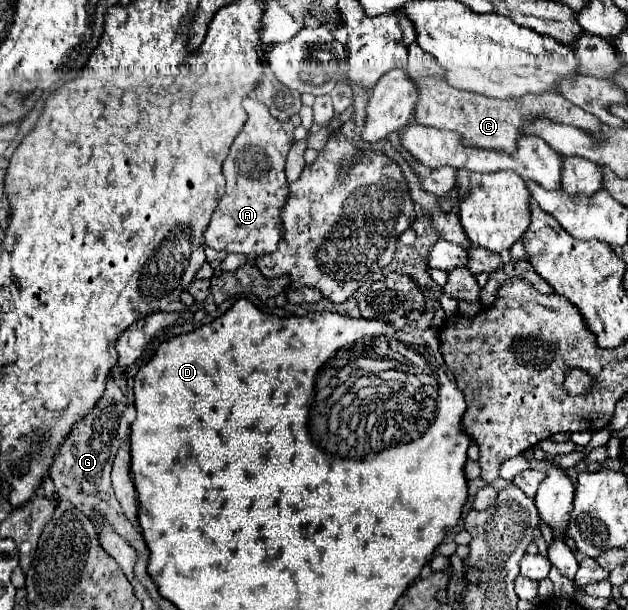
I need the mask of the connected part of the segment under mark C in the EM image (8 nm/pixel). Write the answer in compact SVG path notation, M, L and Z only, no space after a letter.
M416 43L408 47L408 65L404 71L418 87L418 103L414 107L416 123L456 131L460 139L472 147L486 147L486 149L512 153L516 149L518 137L522 137L520 125L530 123L542 115L556 123L574 125L586 131L596 131L600 127L600 121L594 115L588 115L586 111L572 105L558 93L524 95L522 99L492 99L486 95L476 95L476 93L448 87L448 83L442 79L442 69L436 65L432 55L424 53Z

